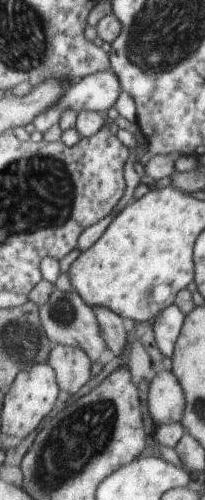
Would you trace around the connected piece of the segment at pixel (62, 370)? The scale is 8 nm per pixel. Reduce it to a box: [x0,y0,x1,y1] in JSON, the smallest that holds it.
[47,344,91,395]

